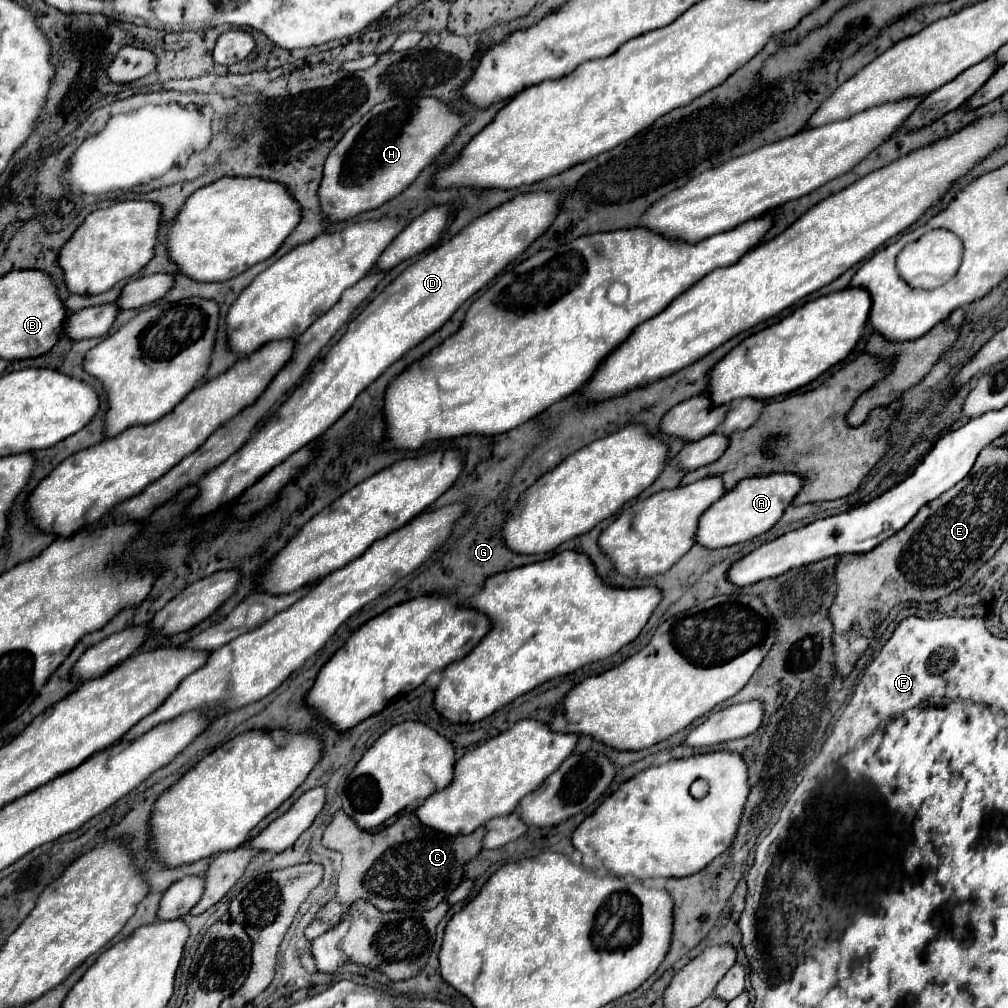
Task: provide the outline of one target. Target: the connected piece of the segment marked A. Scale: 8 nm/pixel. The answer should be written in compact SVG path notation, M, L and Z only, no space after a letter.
M791 472L745 478L703 514L703 518L699 520L699 544L707 548L725 548L747 542L767 532L783 516L785 508L791 506L801 488L801 476Z

